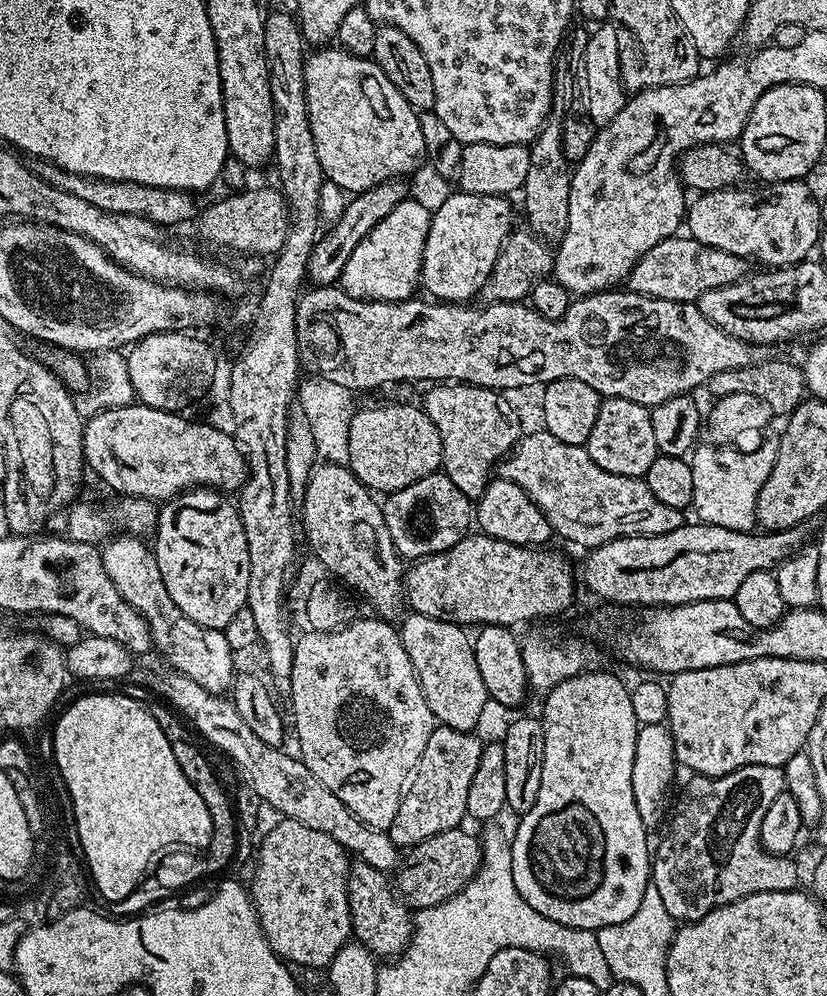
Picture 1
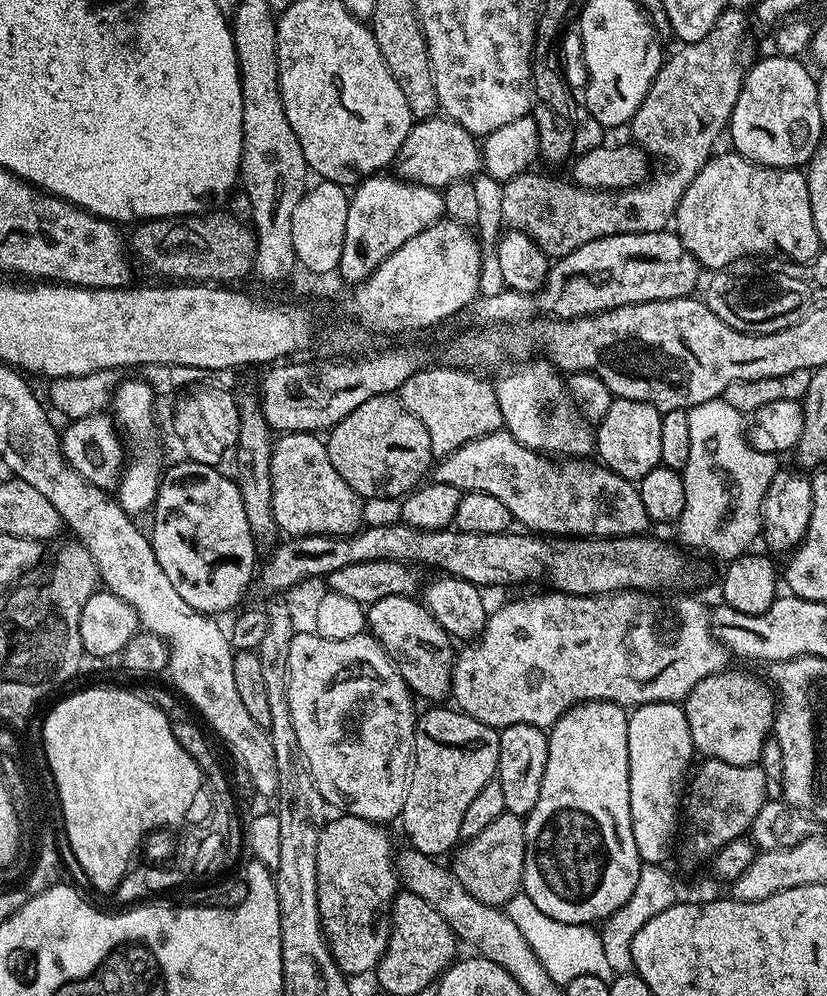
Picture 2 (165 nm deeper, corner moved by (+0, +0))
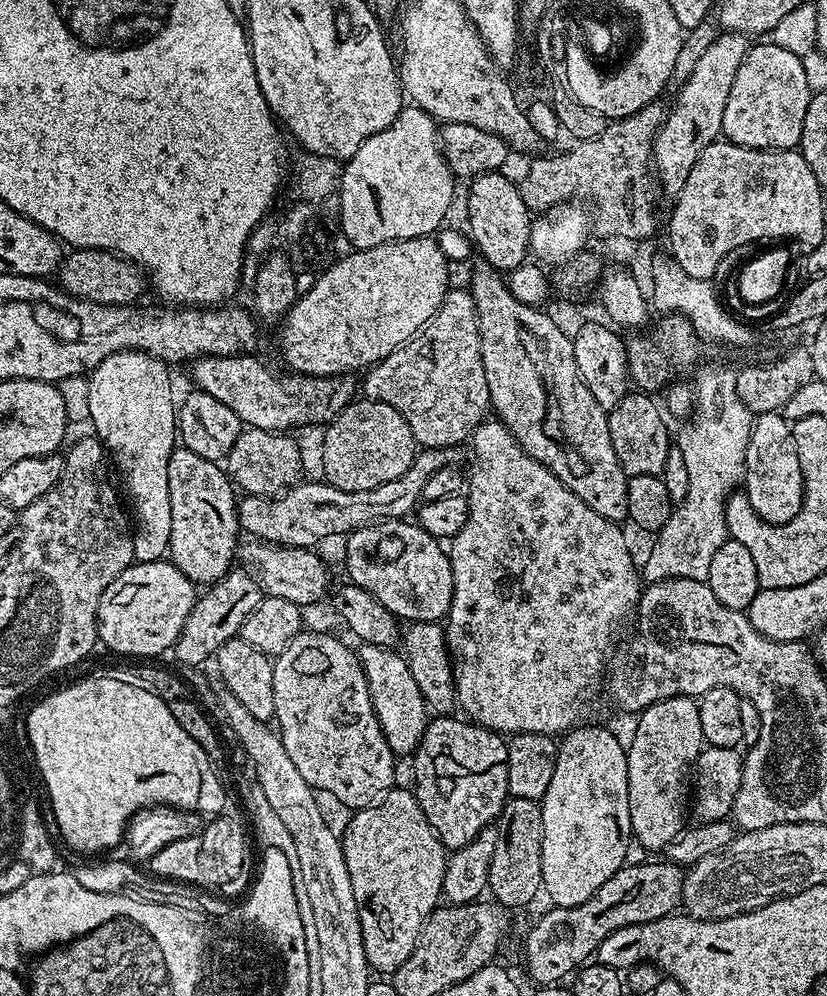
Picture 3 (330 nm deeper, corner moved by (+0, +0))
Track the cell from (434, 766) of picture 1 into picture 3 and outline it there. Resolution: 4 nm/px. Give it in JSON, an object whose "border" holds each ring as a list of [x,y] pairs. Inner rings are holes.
{"border":[[[440,714],[429,719],[414,753],[416,760],[414,791],[418,798],[418,806],[422,806],[426,822],[430,822],[430,826],[448,850],[464,848],[470,842],[474,842],[478,830],[493,823],[510,799],[506,778],[508,740],[501,733],[492,732],[489,728],[474,724],[467,718],[455,720],[454,717],[452,714]]]}

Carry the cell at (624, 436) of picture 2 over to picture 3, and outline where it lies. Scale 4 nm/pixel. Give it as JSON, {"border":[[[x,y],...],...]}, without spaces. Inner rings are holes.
{"border":[[[636,390],[624,396],[622,402],[608,412],[610,440],[627,477],[638,474],[660,476],[666,466],[666,454],[670,447],[668,424],[664,421],[662,408],[660,413],[659,406],[652,400],[655,399],[651,395]]]}

